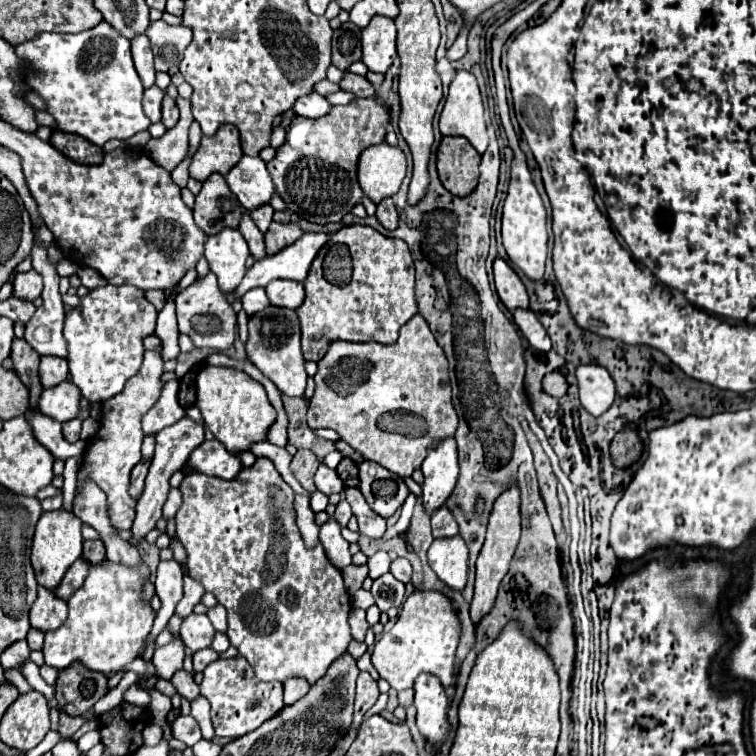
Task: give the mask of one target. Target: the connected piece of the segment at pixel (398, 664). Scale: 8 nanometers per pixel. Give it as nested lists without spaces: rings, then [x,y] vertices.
[[[414,591],[396,621],[396,625],[374,645],[372,665],[382,679],[396,691],[414,685],[418,673],[434,673],[444,687],[454,681],[454,653],[460,639],[460,617],[452,601],[440,591]]]

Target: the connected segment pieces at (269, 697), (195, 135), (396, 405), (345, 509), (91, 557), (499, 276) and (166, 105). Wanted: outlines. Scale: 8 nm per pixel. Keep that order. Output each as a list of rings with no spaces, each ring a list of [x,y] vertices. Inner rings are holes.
[[[244,657],[218,659],[204,669],[204,679],[200,683],[200,693],[212,705],[212,723],[218,737],[234,739],[258,729],[264,721],[272,719],[282,707],[282,683],[278,681],[258,681],[250,663]]]
[[[194,121],[192,127],[190,127],[190,149],[188,149],[188,155],[186,155],[186,157],[192,157],[192,155],[198,151],[200,139],[202,139],[202,131],[198,129],[198,125],[196,125],[196,121]]]
[[[414,315],[400,329],[400,337],[392,345],[336,341],[330,345],[322,361],[318,361],[314,381],[316,393],[310,399],[308,409],[310,429],[334,429],[340,439],[358,451],[366,461],[376,461],[400,477],[410,477],[416,469],[420,469],[428,449],[434,449],[438,441],[456,433],[458,415],[452,405],[448,361],[426,321],[418,315]]]
[[[342,499],[342,501],[338,503],[338,507],[336,507],[334,519],[336,519],[336,521],[342,525],[342,527],[346,527],[346,525],[348,525],[348,521],[350,521],[350,517],[352,517],[350,505],[348,505],[348,501],[346,501],[346,499]]]
[[[90,539],[84,541],[84,549],[82,549],[82,559],[86,557],[88,563],[102,563],[106,559],[106,549],[102,547],[102,541],[98,539]]]
[[[500,257],[494,261],[494,283],[500,301],[506,305],[508,311],[528,309],[526,287],[522,285],[520,277],[510,269],[510,265]]]
[[[164,95],[164,103],[162,103],[162,123],[170,129],[178,123],[178,107],[176,101],[168,95]]]

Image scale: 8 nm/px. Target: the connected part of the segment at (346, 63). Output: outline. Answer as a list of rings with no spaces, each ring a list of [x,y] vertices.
[[[336,31],[332,39],[332,65],[346,71],[352,63],[360,61],[360,41],[354,31]]]

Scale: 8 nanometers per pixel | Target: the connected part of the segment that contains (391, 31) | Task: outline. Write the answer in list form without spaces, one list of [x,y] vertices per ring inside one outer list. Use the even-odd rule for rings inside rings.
[[[376,15],[362,29],[362,63],[374,73],[386,73],[396,59],[394,19]]]

